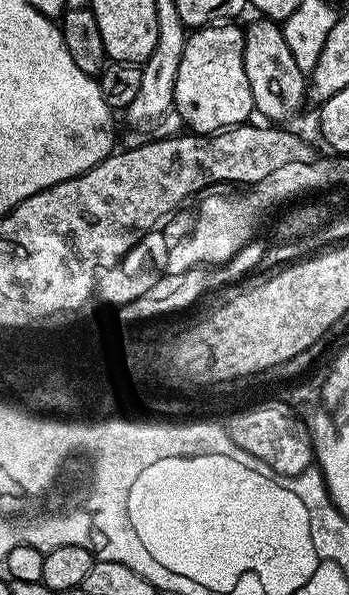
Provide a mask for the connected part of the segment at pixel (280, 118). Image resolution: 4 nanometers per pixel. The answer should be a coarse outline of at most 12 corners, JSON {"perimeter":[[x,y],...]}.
{"perimeter":[[281,24],[244,29],[255,110],[286,123],[308,95]]}

